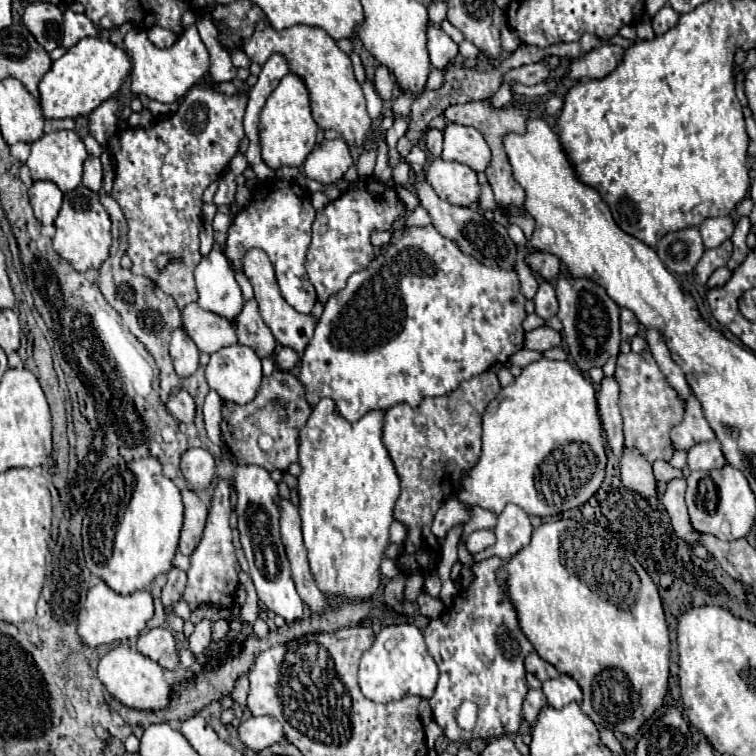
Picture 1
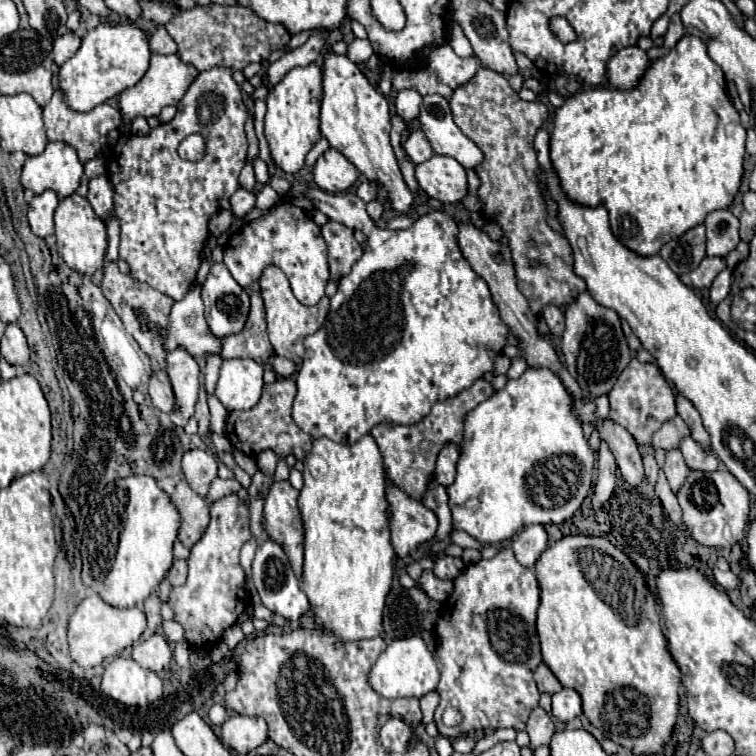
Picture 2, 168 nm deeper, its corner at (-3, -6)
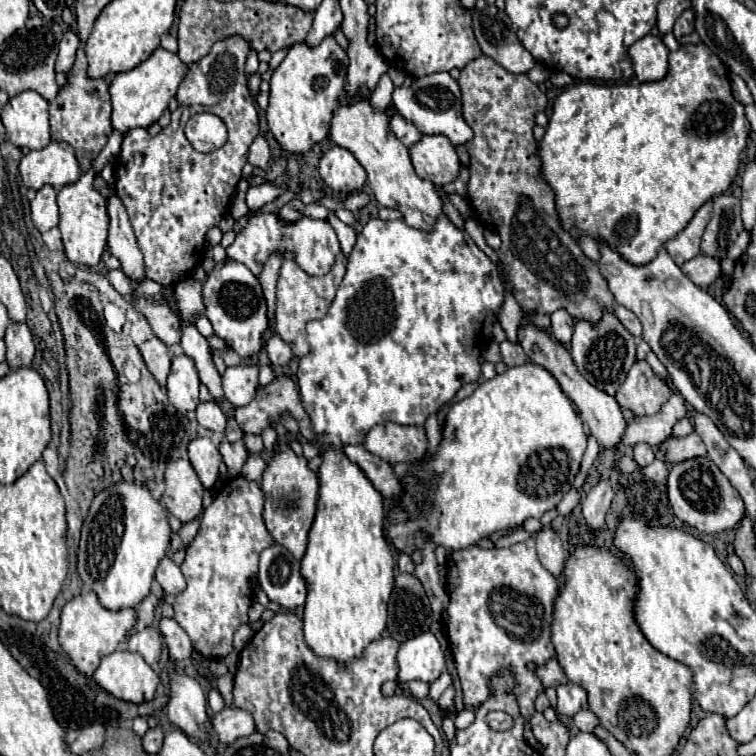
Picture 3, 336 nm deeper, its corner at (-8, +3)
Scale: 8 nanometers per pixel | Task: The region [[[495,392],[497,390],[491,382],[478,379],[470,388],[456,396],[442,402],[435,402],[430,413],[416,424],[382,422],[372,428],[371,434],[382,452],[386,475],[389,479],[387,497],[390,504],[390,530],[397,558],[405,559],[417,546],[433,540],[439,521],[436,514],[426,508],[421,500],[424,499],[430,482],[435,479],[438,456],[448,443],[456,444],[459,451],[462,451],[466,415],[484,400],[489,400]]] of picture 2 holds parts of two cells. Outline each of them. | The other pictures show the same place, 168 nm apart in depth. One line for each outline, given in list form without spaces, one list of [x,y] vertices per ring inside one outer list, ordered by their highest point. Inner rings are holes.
[[[478,379],[470,388],[464,390],[452,398],[442,402],[435,402],[430,413],[416,424],[393,424],[393,422],[382,422],[372,428],[371,434],[382,452],[384,467],[389,483],[405,492],[410,498],[421,501],[428,491],[430,482],[435,479],[435,468],[438,456],[442,448],[448,443],[456,444],[462,451],[464,439],[464,421],[478,404],[489,400],[497,390],[491,382]]]
[[[392,483],[388,485],[387,497],[392,545],[397,558],[405,559],[417,546],[433,540],[439,521],[421,501],[410,498]]]

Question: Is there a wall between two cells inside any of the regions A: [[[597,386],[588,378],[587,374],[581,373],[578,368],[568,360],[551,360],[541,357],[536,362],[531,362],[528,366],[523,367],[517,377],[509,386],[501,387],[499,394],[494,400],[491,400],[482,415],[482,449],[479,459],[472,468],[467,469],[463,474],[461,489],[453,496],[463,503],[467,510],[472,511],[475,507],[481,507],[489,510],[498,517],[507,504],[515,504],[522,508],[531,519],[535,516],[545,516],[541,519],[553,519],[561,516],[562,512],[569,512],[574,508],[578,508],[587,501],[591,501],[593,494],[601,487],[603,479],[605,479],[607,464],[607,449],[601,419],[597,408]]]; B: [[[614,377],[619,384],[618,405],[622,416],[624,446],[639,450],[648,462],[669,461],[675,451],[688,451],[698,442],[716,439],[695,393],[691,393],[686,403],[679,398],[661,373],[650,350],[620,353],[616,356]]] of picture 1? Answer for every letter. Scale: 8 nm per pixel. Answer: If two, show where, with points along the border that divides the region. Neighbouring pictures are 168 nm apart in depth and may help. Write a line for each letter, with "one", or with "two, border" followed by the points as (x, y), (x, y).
A: one
B: two, border (686, 403), (680, 422), (669, 433), (670, 443), (674, 451)

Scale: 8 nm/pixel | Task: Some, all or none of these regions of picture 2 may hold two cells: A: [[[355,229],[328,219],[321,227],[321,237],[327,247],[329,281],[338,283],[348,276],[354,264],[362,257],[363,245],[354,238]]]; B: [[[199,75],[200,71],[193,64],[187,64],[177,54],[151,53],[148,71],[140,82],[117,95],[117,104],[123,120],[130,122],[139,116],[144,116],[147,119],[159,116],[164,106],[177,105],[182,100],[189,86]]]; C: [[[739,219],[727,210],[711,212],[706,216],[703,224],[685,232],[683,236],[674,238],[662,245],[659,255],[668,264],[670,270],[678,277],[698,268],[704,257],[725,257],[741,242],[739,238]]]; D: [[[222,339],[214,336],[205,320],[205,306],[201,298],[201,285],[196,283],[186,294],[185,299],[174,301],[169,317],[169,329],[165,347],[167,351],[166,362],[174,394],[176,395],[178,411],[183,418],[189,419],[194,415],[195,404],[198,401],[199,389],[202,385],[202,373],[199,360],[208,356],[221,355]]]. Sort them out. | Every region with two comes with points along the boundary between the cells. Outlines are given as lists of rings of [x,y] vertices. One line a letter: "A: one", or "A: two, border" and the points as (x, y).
A: one
B: one
C: two, border (703, 224), (704, 249), (707, 256)
D: two, border (167, 351), (180, 346), (198, 360)

